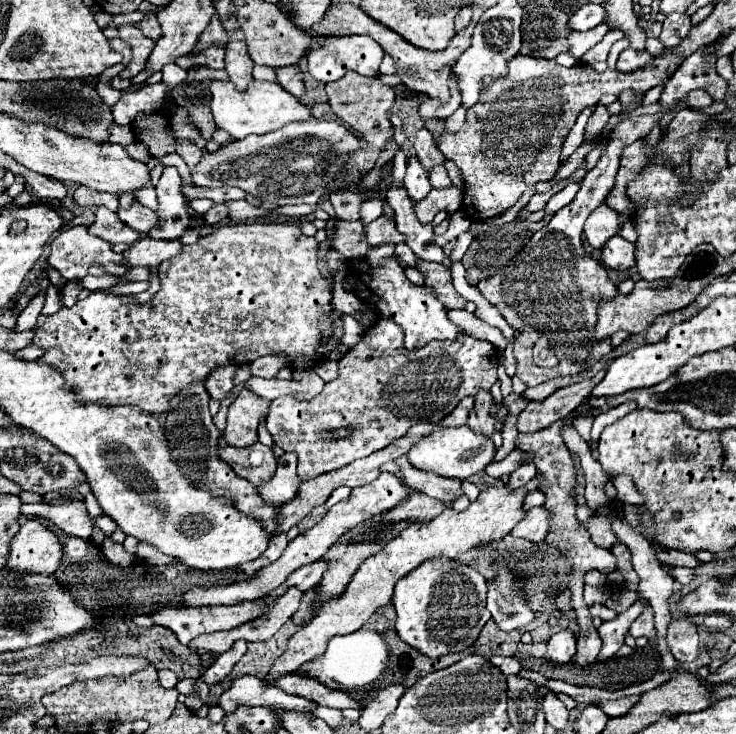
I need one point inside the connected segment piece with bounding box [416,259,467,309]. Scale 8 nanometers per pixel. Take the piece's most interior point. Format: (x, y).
(438, 276)

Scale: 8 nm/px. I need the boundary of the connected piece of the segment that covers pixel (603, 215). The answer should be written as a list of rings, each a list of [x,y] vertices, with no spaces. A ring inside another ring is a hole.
[[[599,205],[585,221],[585,237],[591,247],[601,249],[603,243],[619,233],[617,213],[607,205]]]

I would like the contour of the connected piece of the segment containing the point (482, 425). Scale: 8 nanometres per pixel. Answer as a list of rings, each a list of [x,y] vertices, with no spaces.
[[[479,391],[479,395],[475,397],[475,407],[469,413],[469,421],[467,421],[467,425],[475,433],[481,433],[485,437],[491,437],[495,433],[495,419],[491,419],[491,403],[493,403],[491,393]]]

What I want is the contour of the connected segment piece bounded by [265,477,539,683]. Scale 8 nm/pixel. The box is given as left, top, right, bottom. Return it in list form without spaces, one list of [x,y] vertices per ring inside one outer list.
[[[539,477],[531,479],[525,487],[517,489],[515,493],[511,493],[505,485],[503,487],[489,487],[489,489],[481,491],[477,501],[473,501],[467,511],[457,513],[455,509],[447,507],[441,515],[433,517],[429,523],[413,523],[411,527],[407,527],[407,531],[403,531],[397,539],[393,539],[393,543],[387,545],[387,549],[365,559],[363,565],[355,571],[351,583],[347,585],[347,591],[337,601],[333,599],[331,603],[325,603],[321,607],[321,611],[301,631],[297,631],[289,639],[287,651],[277,659],[277,663],[273,665],[273,669],[269,671],[265,681],[271,683],[283,675],[297,671],[303,663],[317,659],[319,655],[325,653],[331,637],[343,635],[343,633],[353,633],[353,631],[361,629],[377,609],[391,603],[393,589],[395,589],[397,581],[403,579],[415,567],[419,567],[423,561],[435,559],[435,557],[455,559],[459,553],[473,549],[481,541],[505,537],[525,517],[525,511],[521,507],[523,497],[527,495],[527,491],[535,489],[537,485],[539,485]]]

